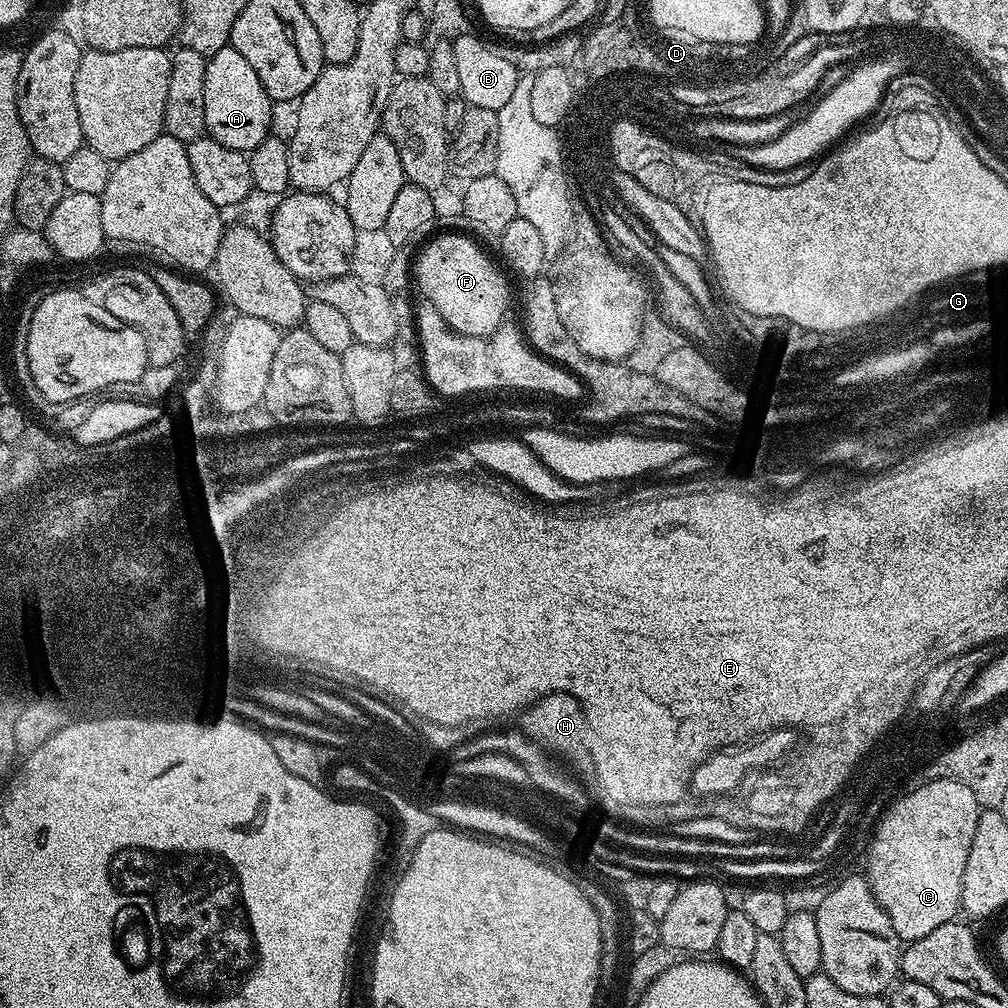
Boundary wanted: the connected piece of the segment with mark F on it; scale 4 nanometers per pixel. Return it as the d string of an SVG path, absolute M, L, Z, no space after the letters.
M439 234L433 235L431 239L427 241L419 249L418 255L414 260L414 284L418 289L420 287L419 295L423 297L425 300L429 300L434 304L435 309L438 310L439 314L442 314L442 318L446 320L452 329L456 332L460 332L462 335L468 336L480 336L480 337L489 337L499 328L500 324L506 320L506 317L509 315L508 312L508 280L503 276L502 273L496 269L496 264L491 260L490 257L487 256L486 253L483 252L482 249L479 248L478 245L475 244L474 241L471 240L473 237L471 235L468 236L438 236Z

